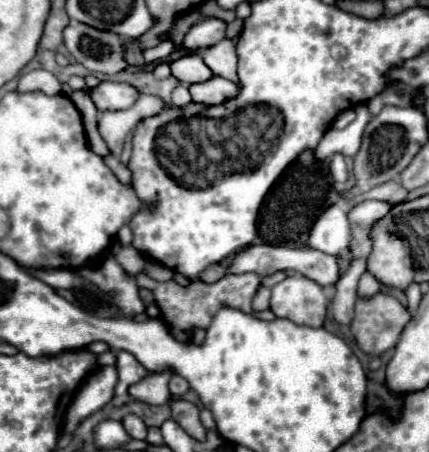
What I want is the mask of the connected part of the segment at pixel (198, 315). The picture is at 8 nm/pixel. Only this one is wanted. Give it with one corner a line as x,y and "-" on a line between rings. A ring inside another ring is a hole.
146,274
138,276
138,286
148,288
154,296
156,296
156,304
160,308
160,316
166,324
166,328
170,330
170,334
178,340
178,342
190,342
192,340
192,332
196,328
208,328
214,314
222,308
222,306
230,306
242,312
252,312
252,298
256,294
256,290
260,288
262,278
258,274
240,274
240,276
232,276
226,274
224,278
220,278
214,284
206,284
200,280
192,280
188,286
180,286
176,280
170,282
156,282
152,278
148,278

